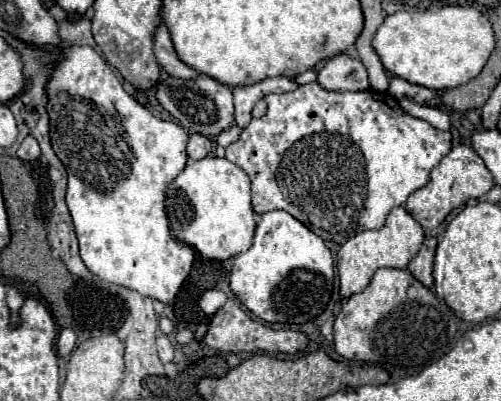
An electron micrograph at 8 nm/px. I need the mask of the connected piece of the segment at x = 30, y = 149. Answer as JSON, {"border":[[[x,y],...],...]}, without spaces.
{"border":[[[27,135],[27,137],[23,139],[23,143],[19,145],[19,149],[17,149],[17,157],[19,157],[21,161],[29,163],[29,161],[35,161],[39,155],[41,155],[41,151],[39,151],[37,141],[35,141],[31,135]]]}

